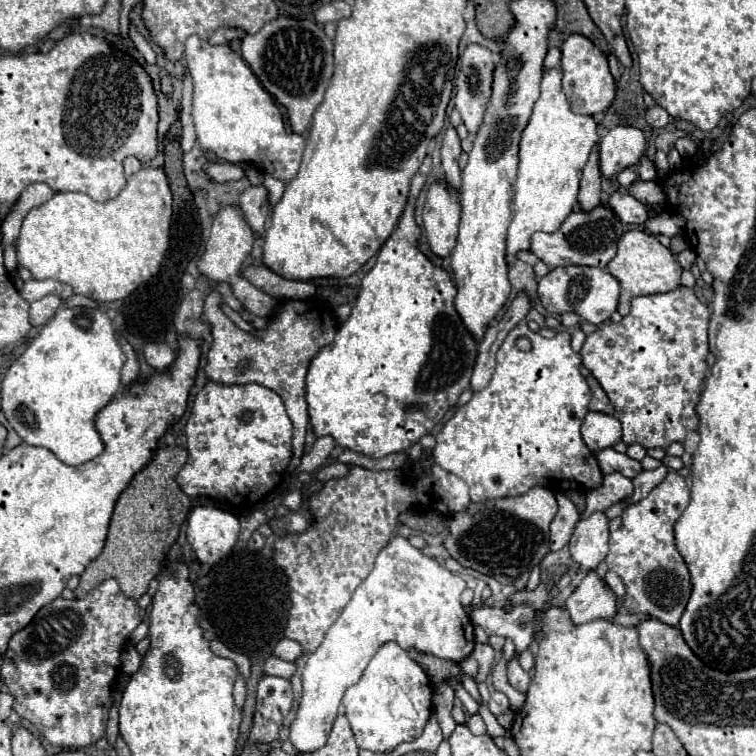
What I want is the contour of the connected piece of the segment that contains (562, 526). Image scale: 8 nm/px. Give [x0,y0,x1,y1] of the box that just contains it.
[551,494,579,550]

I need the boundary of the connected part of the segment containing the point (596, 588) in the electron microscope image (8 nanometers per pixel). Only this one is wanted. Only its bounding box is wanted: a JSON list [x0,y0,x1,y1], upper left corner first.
[565,572,617,624]

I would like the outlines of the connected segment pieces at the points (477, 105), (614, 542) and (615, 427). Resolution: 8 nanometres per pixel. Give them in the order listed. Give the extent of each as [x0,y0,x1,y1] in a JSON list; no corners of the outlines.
[[455,44,495,136],[607,472,691,626],[581,412,621,452]]

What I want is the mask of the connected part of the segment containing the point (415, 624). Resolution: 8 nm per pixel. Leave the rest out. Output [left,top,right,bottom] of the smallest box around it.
[289,536,475,754]

